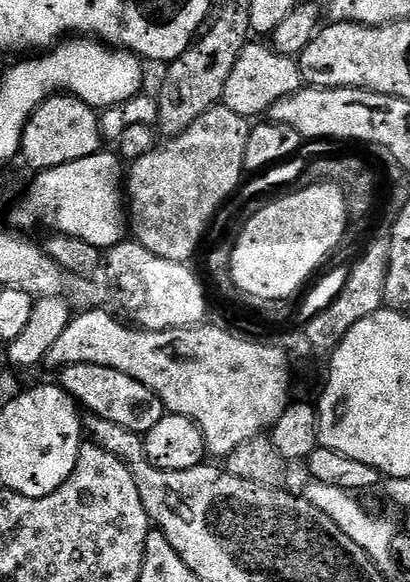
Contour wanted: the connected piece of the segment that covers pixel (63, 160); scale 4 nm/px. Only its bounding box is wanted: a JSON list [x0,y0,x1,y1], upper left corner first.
[21,92,103,171]

